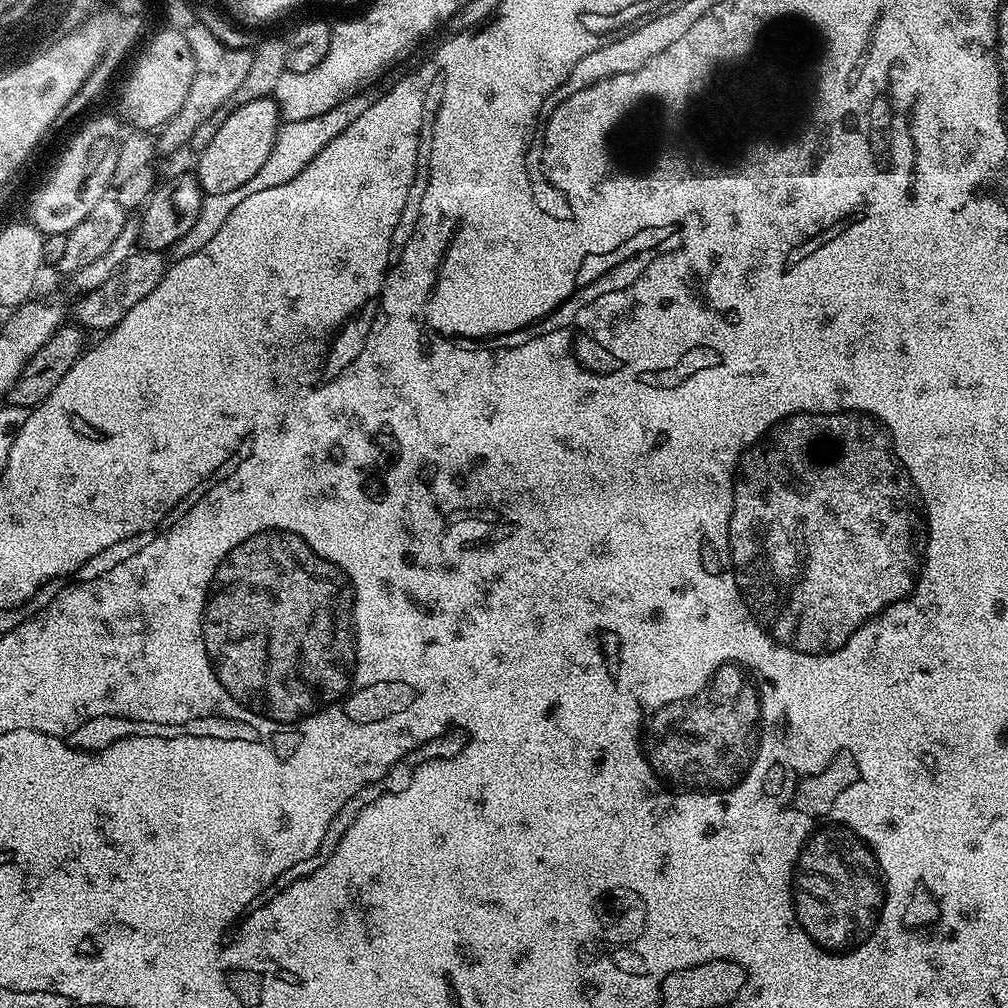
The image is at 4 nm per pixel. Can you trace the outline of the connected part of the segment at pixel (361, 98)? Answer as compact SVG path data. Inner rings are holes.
M368 90L357 92L356 95L338 102L338 106L334 106L334 110L326 110L326 114L318 114L315 118L302 118L302 122L284 120L276 132L276 141L270 150L270 158L266 158L266 162L258 169L258 174L254 174L254 178L250 178L250 182L246 182L246 186L238 186L238 190L230 190L230 194L205 196L194 226L190 226L190 230L186 230L183 238L170 249L171 255L176 260L181 260L202 250L202 246L206 246L206 242L210 242L210 238L214 238L214 234L218 234L218 230L222 230L222 222L226 222L226 218L230 218L230 213L245 198L250 198L250 194L259 194L262 190L270 190L270 186L282 186L286 182L290 182L290 178L298 178L298 174L302 174L302 170L306 170L308 163L328 143L334 142L334 138L338 138L338 134L342 134L342 130L346 130L346 126L350 126L350 122L355 122L369 108L374 99L373 93L370 93L371 91Z

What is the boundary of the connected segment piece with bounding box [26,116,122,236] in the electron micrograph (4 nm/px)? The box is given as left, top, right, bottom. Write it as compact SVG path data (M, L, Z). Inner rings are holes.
M96 116L65 146L48 181L33 194L28 204L27 223L33 224L45 236L67 236L100 200L109 195L118 162L118 141L122 136L121 121L117 120L112 116Z

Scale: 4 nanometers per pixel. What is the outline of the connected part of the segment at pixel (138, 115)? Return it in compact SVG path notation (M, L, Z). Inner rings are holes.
M172 28L158 33L139 58L122 94L120 108L123 119L139 131L159 129L176 116L182 108L196 69L196 56L190 49L185 31Z

